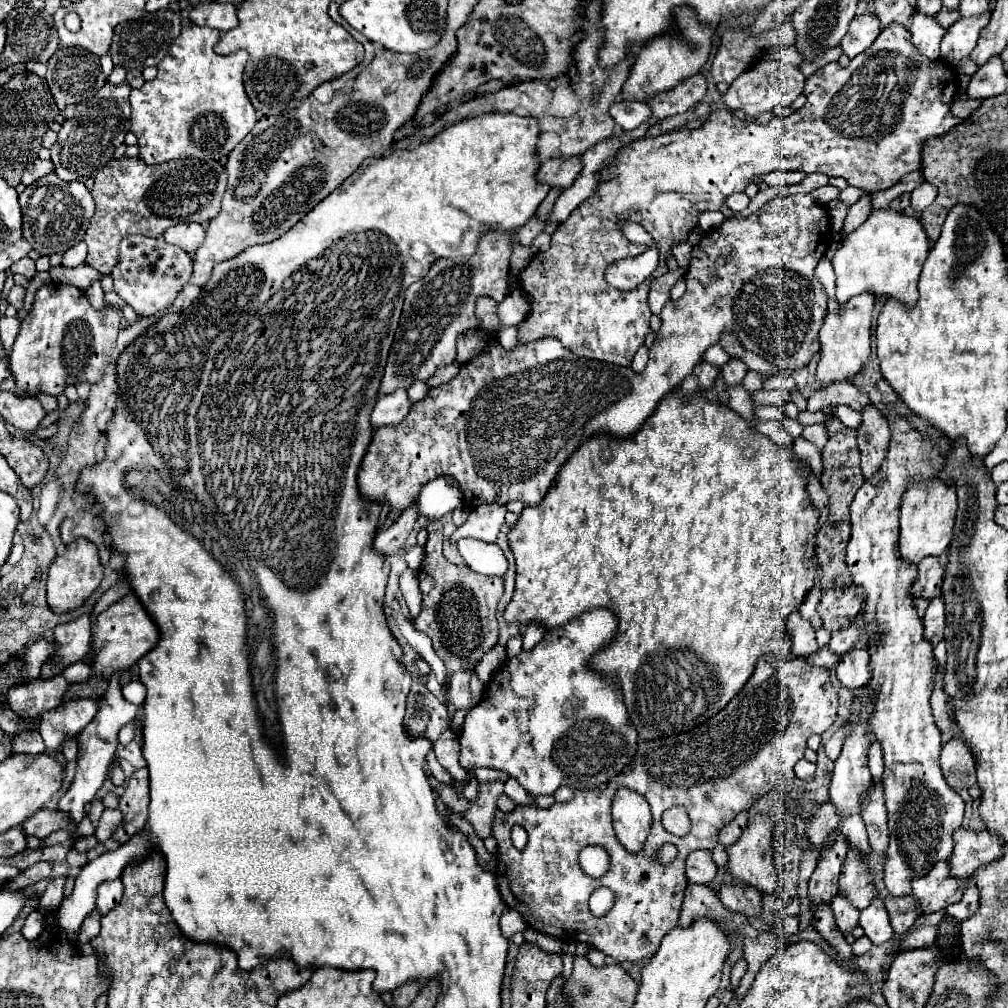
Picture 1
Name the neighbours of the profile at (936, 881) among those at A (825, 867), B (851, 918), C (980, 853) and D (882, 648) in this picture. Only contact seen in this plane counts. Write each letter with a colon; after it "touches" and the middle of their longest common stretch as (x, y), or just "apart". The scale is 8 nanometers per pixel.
A: apart
B: apart
C: touches (953, 875)
D: touches (924, 874)

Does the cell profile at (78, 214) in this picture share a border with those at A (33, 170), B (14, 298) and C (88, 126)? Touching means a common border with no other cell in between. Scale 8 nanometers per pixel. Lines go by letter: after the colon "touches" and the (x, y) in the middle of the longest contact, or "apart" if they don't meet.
A: touches (40, 178)
B: apart
C: touches (65, 179)

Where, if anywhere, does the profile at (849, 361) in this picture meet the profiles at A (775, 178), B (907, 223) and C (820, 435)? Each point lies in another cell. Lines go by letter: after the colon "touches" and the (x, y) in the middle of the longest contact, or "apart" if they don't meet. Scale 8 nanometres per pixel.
A: apart
B: touches (857, 294)
C: apart

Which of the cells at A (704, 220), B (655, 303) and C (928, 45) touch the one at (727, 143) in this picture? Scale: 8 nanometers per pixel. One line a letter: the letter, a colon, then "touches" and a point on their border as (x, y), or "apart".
A: touches (705, 211)
B: touches (648, 291)
C: touches (918, 48)

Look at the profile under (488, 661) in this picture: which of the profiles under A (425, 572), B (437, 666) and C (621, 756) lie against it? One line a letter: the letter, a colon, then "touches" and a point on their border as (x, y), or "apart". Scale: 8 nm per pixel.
A: touches (484, 654)
B: apart
C: touches (496, 670)

